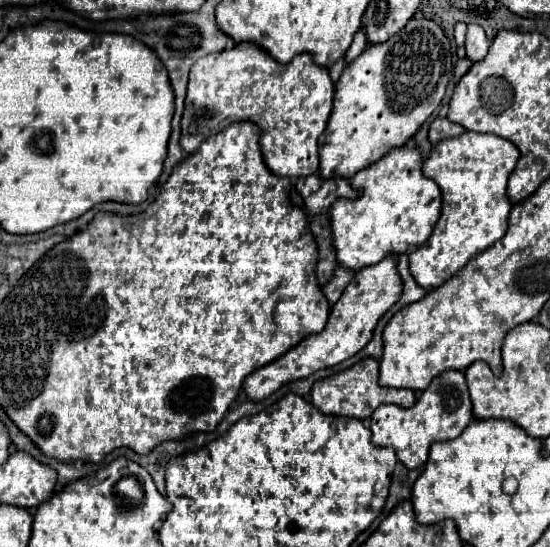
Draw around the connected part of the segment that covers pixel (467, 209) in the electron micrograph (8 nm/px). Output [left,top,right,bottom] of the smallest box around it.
[410,132,518,288]

